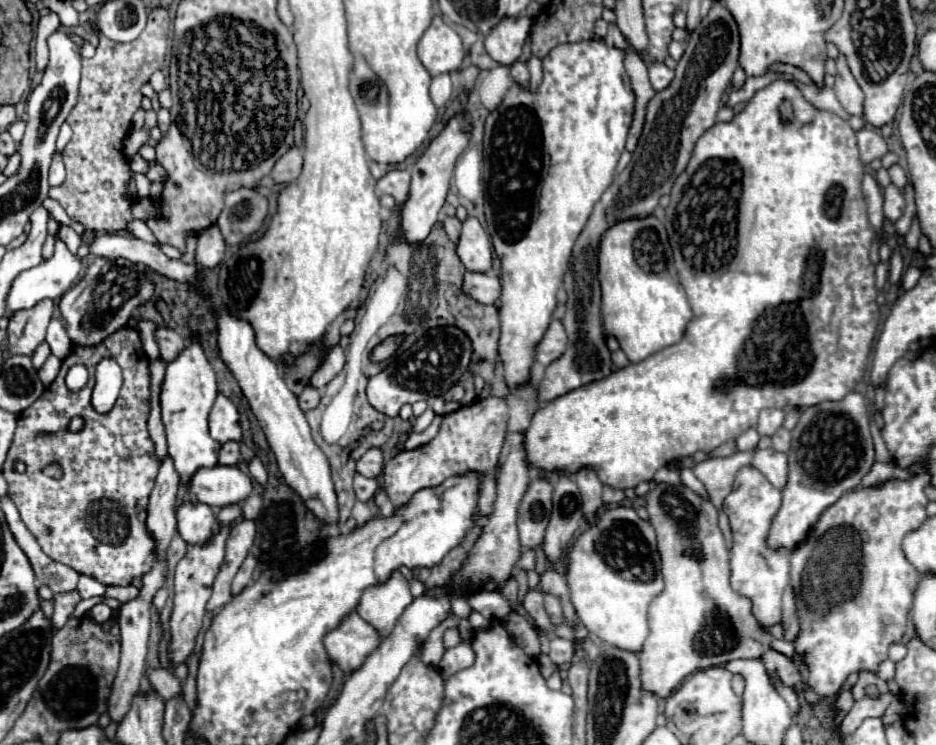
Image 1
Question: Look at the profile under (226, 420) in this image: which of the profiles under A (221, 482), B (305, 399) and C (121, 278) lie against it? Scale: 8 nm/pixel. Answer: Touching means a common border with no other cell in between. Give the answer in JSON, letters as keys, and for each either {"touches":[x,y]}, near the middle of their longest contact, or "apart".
{"A":"apart","B":"apart","C":"apart"}

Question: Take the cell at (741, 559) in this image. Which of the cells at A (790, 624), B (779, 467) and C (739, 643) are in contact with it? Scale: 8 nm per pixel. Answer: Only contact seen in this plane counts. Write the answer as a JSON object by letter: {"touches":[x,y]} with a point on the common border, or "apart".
{"A":{"touches":[781,604]},"B":{"touches":[765,477]},"C":{"touches":[744,596]}}

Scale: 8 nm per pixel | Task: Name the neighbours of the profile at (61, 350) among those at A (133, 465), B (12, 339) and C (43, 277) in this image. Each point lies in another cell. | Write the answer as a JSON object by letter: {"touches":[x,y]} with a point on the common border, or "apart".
{"A":{"touches":[68,353]},"B":{"touches":[46,328]},"C":"apart"}

